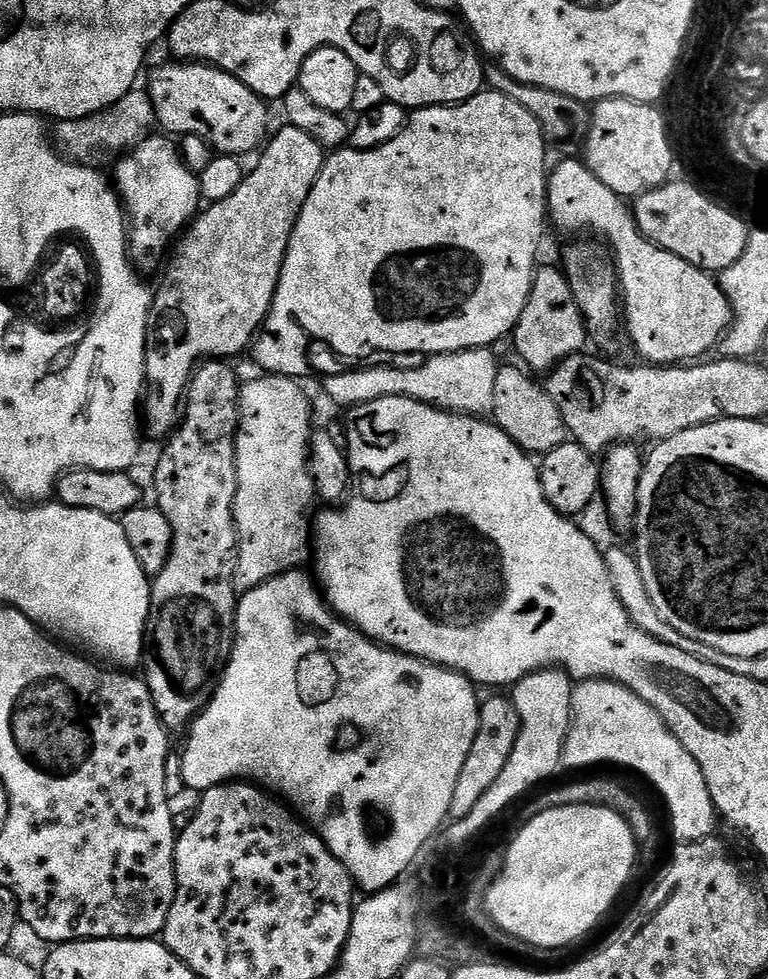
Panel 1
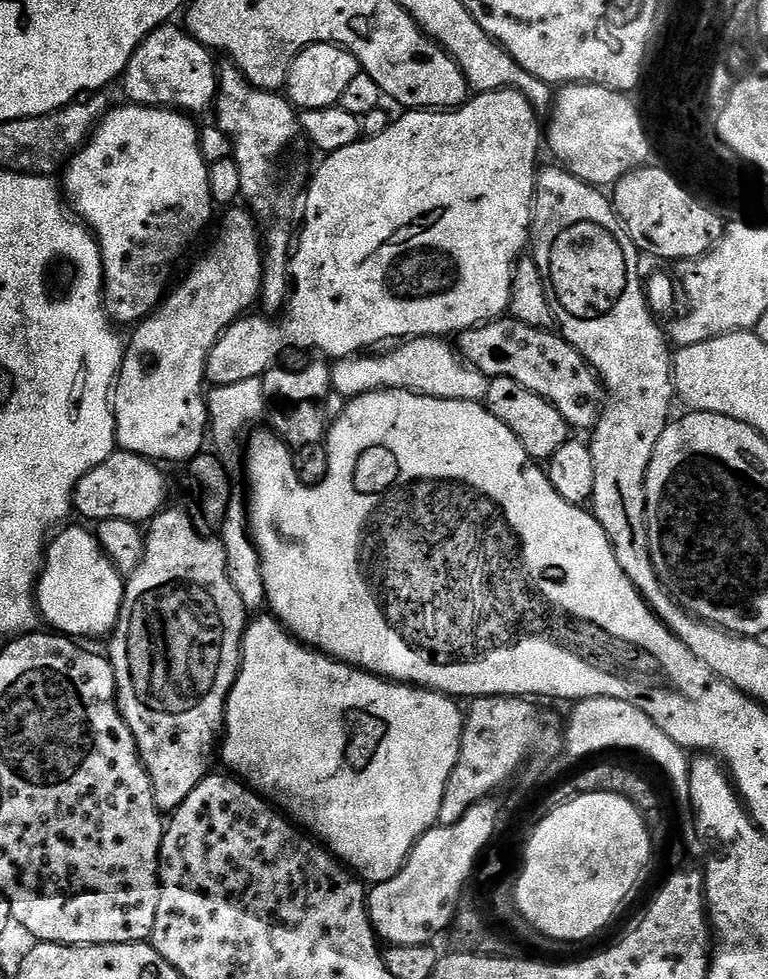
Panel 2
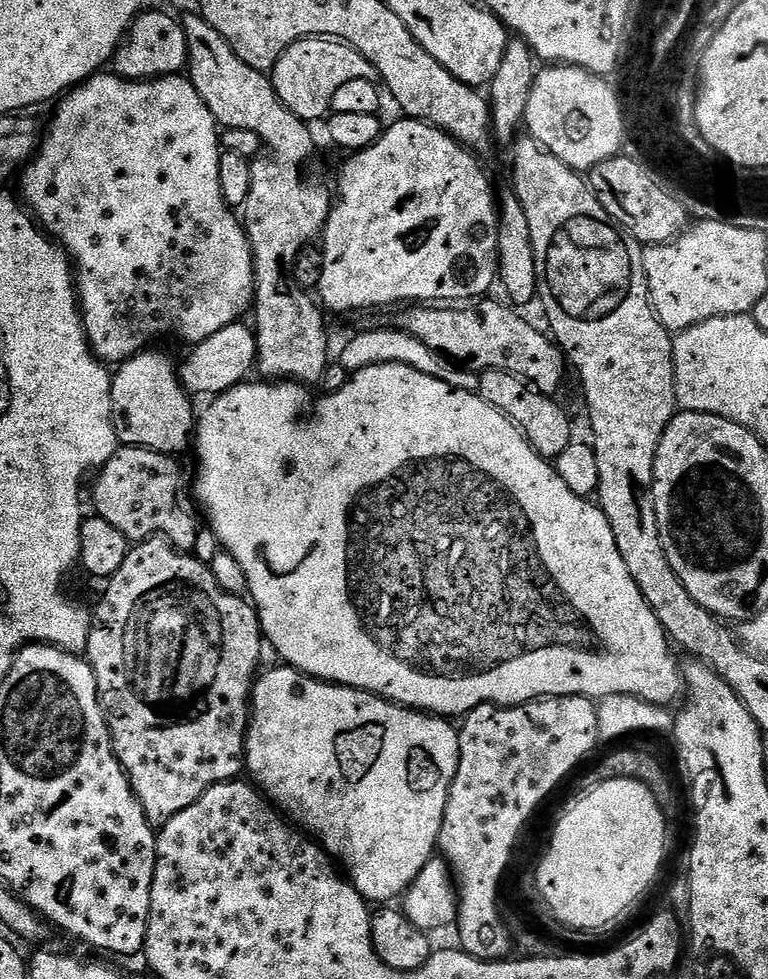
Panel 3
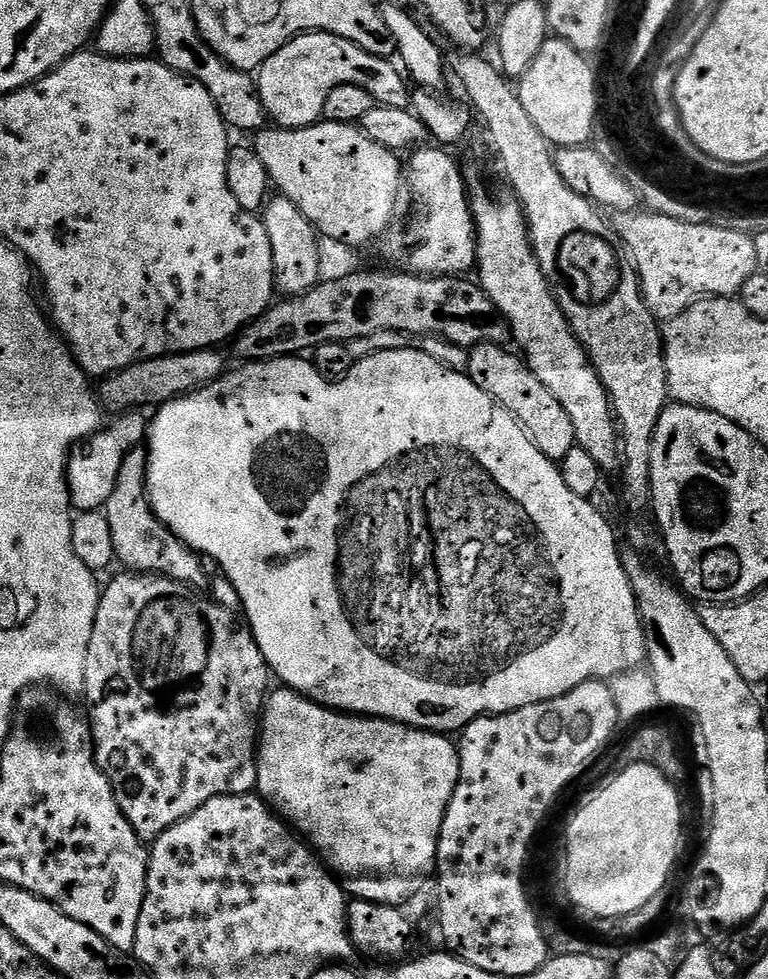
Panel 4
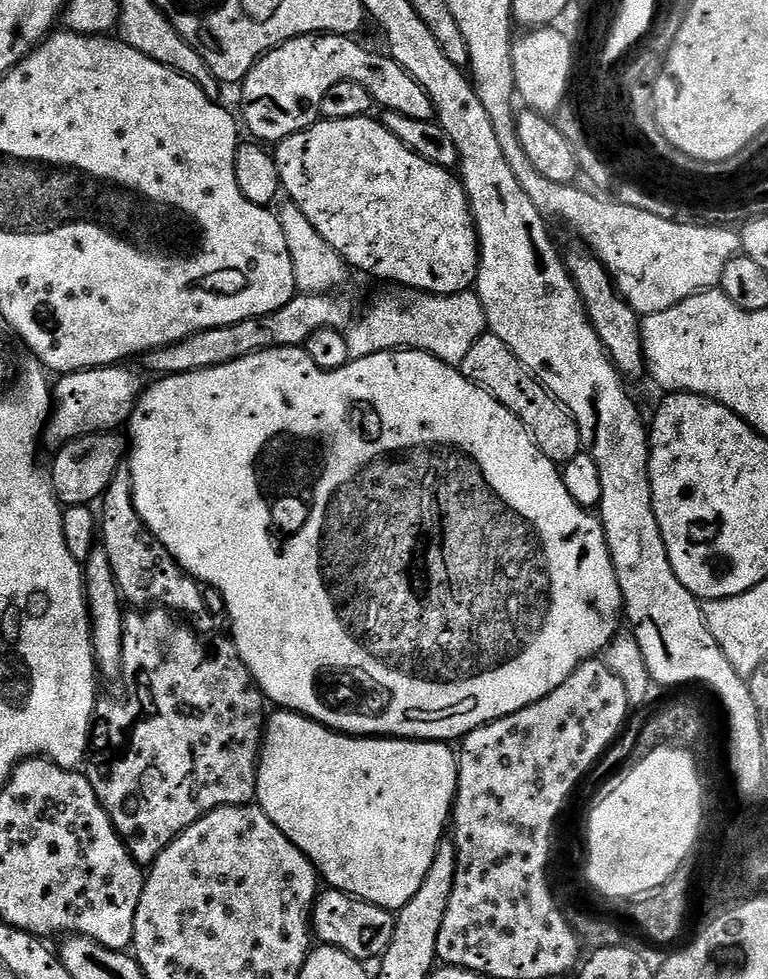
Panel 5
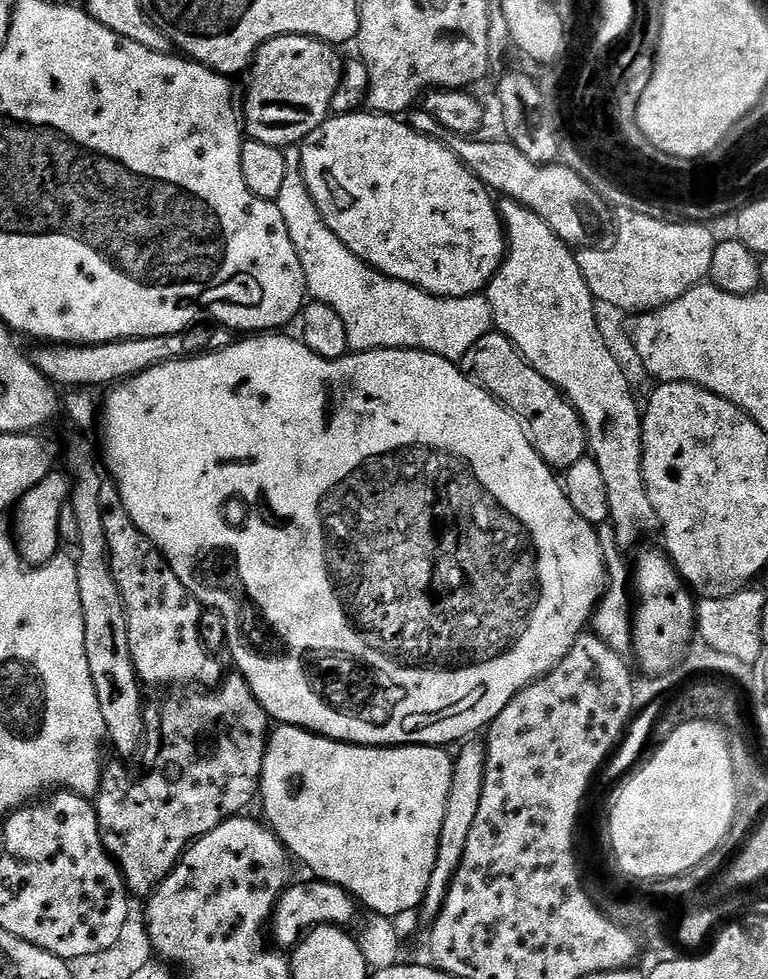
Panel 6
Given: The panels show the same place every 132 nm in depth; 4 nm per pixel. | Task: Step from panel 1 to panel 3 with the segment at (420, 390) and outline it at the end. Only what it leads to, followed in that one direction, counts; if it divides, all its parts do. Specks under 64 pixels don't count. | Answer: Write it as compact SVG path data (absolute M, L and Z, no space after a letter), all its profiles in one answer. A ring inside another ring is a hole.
M396 326L380 328L377 332L364 332L361 336L346 341L344 349L338 356L338 363L350 374L379 364L405 364L414 370L422 370L422 374L432 376L435 380L441 380L450 386L460 388L464 392L476 392L480 387L480 377L477 373L463 366L457 366L453 361L441 356L440 353L430 350L430 346L418 342L418 338L401 332Z

